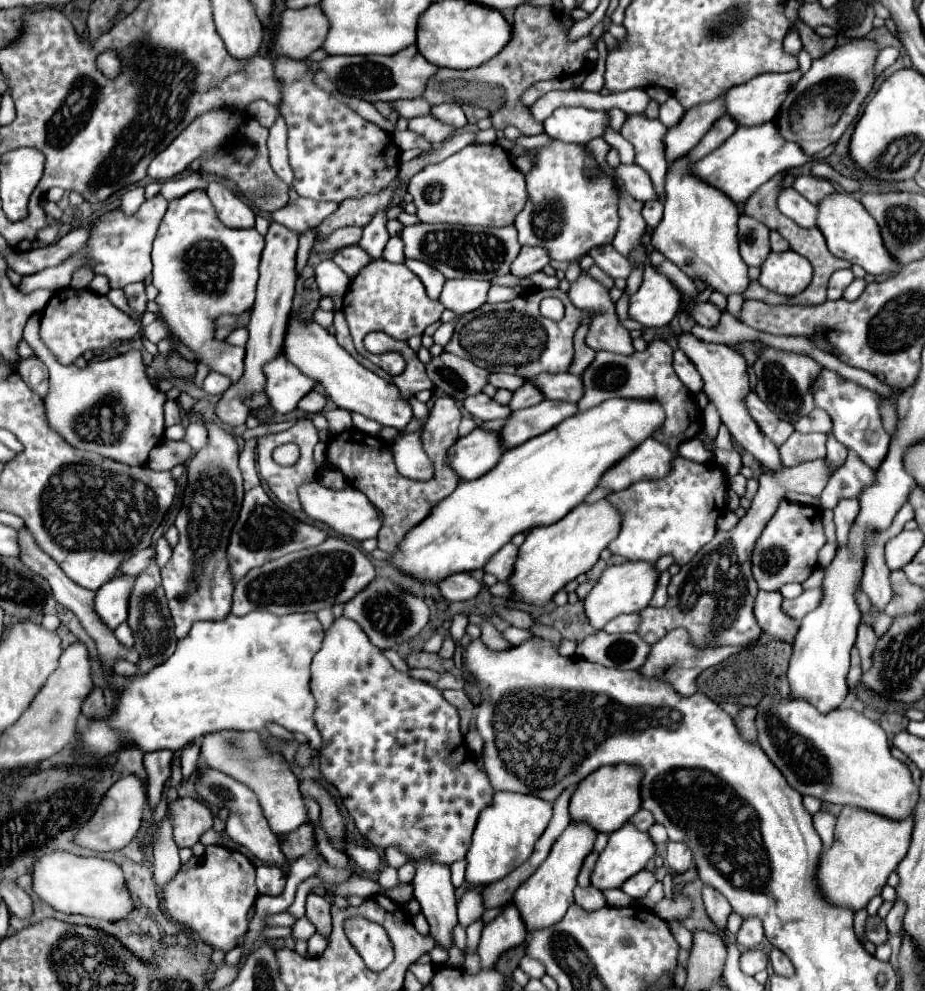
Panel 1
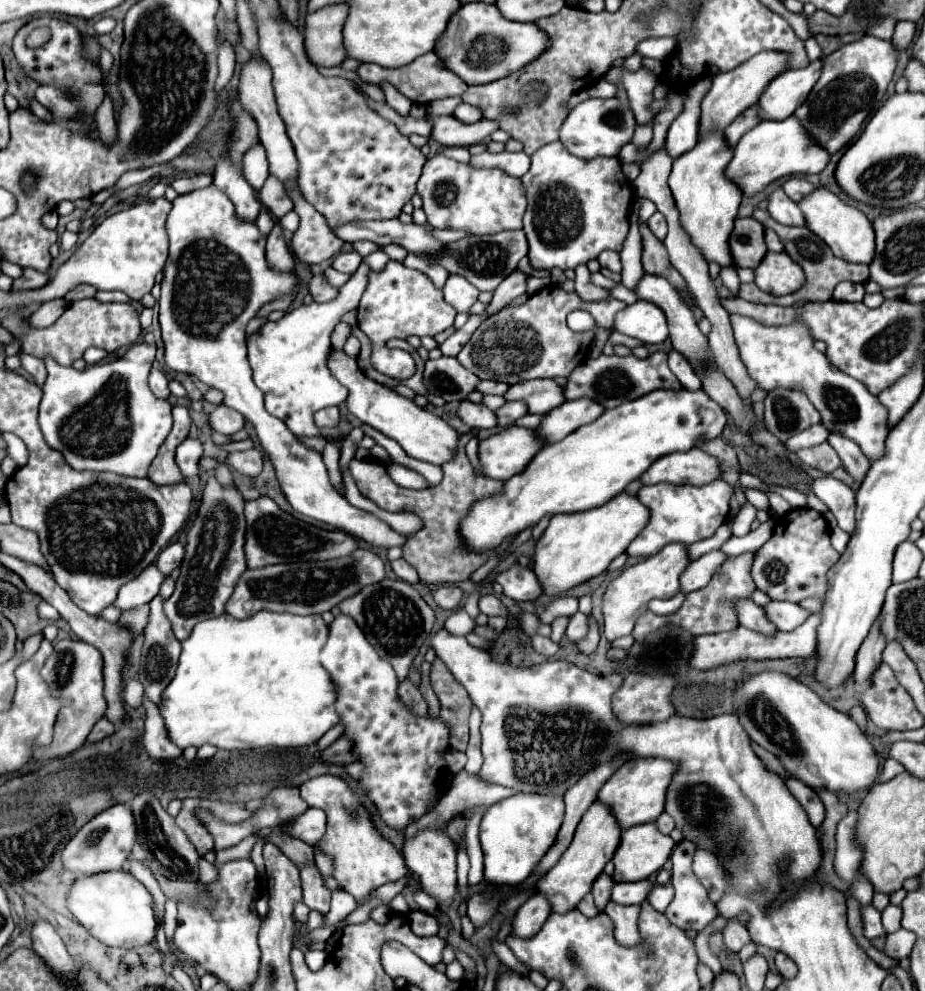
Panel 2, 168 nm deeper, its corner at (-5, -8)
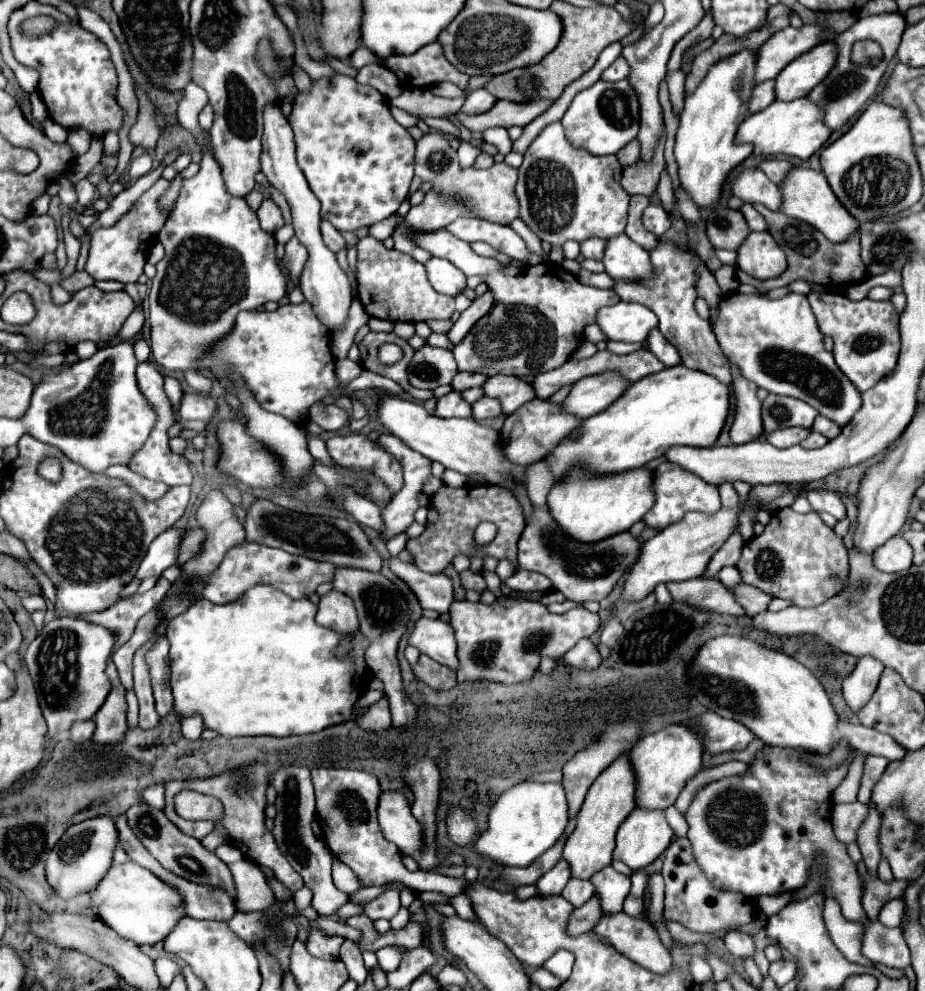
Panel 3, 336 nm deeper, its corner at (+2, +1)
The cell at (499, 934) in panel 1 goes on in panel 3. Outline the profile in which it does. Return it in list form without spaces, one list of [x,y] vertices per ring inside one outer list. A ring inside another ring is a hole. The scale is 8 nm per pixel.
[[[559,860],[555,864],[555,868],[551,868],[551,872],[547,872],[545,876],[539,878],[537,886],[537,896],[557,896],[563,892],[565,884],[569,882],[569,866],[565,864],[565,860]]]

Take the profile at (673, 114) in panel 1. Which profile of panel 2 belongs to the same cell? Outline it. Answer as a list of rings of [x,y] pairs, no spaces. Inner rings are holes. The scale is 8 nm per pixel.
[[[704,77],[698,79],[690,87],[690,95],[686,99],[684,111],[678,115],[678,119],[670,125],[668,137],[666,137],[666,151],[672,159],[680,157],[682,153],[690,151],[698,143],[698,125],[700,125],[700,101],[708,93],[712,85],[712,79]]]

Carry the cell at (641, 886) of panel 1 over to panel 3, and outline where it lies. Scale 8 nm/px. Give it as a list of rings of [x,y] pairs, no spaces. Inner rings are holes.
[[[611,866],[599,870],[591,878],[599,898],[601,898],[601,910],[603,914],[615,914],[623,910],[623,900],[629,894],[631,880],[619,872],[615,872]]]

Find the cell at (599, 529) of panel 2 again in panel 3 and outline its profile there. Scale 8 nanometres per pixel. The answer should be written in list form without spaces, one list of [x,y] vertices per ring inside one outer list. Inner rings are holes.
[[[645,468],[611,476],[591,476],[585,470],[571,470],[563,482],[551,488],[547,508],[571,540],[595,544],[595,540],[605,540],[607,536],[627,532],[635,522],[643,520],[645,512],[655,504],[651,482],[653,478]]]

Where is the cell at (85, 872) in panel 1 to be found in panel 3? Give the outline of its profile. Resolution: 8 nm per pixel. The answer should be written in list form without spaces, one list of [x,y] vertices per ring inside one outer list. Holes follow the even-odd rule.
[[[135,862],[113,864],[109,868],[107,876],[103,876],[91,892],[91,910],[119,936],[133,940],[135,944],[155,944],[165,940],[179,918],[185,916],[179,894]]]

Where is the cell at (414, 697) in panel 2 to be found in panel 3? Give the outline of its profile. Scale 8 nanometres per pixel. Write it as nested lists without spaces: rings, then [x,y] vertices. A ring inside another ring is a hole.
[[[383,694],[381,700],[377,700],[375,704],[371,704],[363,716],[359,716],[359,720],[355,720],[355,724],[359,724],[359,728],[363,730],[373,730],[373,732],[383,732],[391,726],[391,710],[387,704],[387,696]]]

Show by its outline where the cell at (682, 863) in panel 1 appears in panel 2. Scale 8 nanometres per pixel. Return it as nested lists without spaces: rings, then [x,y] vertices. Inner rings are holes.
[[[680,841],[674,849],[672,849],[672,885],[676,889],[676,895],[674,895],[674,901],[668,905],[666,909],[666,917],[670,919],[672,925],[680,927],[680,929],[696,929],[696,931],[702,931],[708,923],[712,923],[720,911],[716,909],[716,905],[708,899],[708,893],[706,889],[700,885],[698,877],[694,875],[692,871],[692,855],[694,855],[694,843],[692,841]]]

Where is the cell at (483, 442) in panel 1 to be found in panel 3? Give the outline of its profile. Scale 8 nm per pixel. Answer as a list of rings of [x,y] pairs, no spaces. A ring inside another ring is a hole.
[[[539,398],[531,400],[529,404],[523,404],[523,408],[519,408],[515,414],[505,418],[505,424],[501,428],[501,438],[505,440],[503,454],[513,464],[529,466],[533,462],[543,460],[559,444],[559,440],[575,436],[575,432],[579,430],[579,424],[581,424],[579,418],[575,420],[575,416],[565,414],[557,404],[551,404]]]

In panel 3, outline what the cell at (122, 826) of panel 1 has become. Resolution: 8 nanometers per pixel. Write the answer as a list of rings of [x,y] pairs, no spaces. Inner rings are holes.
[[[97,816],[69,826],[61,836],[61,842],[49,852],[49,860],[47,860],[49,886],[61,898],[71,898],[79,892],[91,892],[91,888],[95,888],[97,882],[111,868],[117,842],[119,842],[119,832],[111,816]]]

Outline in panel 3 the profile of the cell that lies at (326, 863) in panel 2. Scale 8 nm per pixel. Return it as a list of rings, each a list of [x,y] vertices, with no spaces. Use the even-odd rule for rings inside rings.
[[[333,858],[333,880],[335,880],[335,886],[341,888],[347,894],[351,894],[351,892],[361,888],[359,880],[355,878],[355,874],[337,858]]]

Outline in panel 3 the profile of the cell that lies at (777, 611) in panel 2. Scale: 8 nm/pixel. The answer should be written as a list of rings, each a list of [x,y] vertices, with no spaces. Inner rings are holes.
[[[741,584],[737,588],[733,588],[737,602],[747,610],[747,616],[755,616],[759,612],[765,612],[773,600],[773,596],[767,596],[763,590],[755,588],[755,586],[747,586]]]

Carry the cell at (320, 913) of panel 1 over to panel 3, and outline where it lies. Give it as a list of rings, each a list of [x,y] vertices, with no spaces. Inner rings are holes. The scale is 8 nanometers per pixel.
[[[287,766],[279,768],[271,780],[271,784],[277,790],[277,816],[275,816],[275,826],[273,826],[273,836],[277,840],[279,850],[285,854],[289,864],[301,874],[305,886],[313,892],[311,906],[321,914],[329,916],[333,914],[339,906],[349,902],[347,894],[341,892],[331,878],[331,852],[325,842],[317,840],[311,830],[311,822],[315,820],[315,794],[313,794],[313,784],[307,768],[299,766]]]

